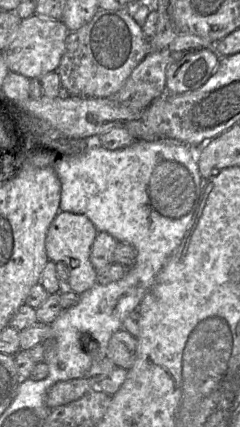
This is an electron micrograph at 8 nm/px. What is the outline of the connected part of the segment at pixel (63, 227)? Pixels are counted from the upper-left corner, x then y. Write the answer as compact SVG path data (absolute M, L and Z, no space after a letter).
M59 211L49 226L45 239L45 249L50 261L64 262L68 267L69 278L63 287L76 294L92 288L96 282L96 270L90 262L90 251L98 231L83 214Z

